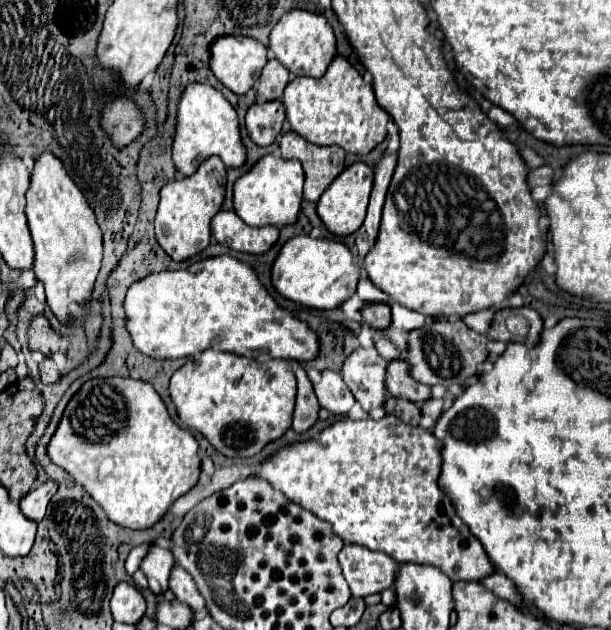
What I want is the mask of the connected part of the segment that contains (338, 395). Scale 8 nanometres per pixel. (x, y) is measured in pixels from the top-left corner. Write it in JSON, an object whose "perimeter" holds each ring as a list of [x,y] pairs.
{"perimeter":[[[332,370],[322,372],[322,380],[314,384],[314,392],[322,408],[326,408],[330,414],[336,414],[336,416],[344,416],[356,402],[348,386],[344,386],[344,380],[340,378],[340,374]]]}

